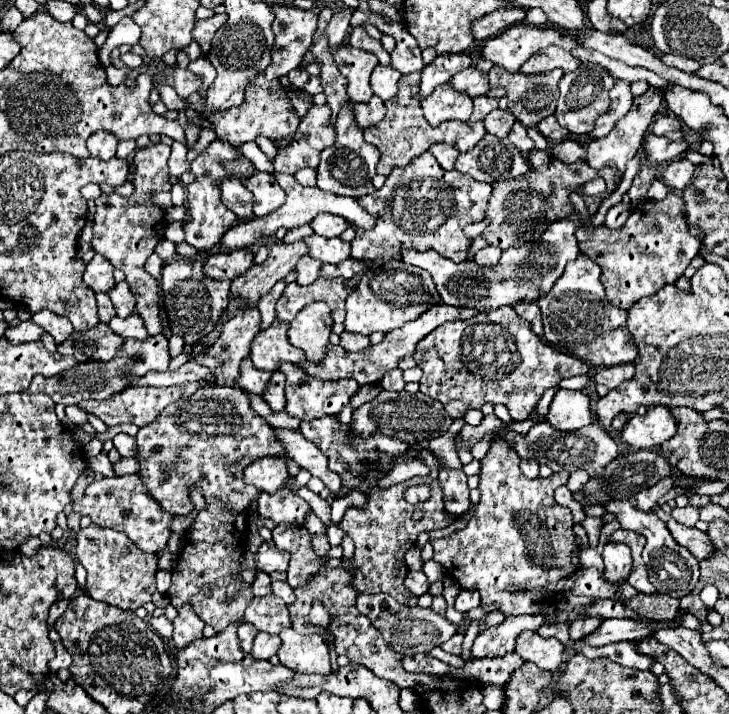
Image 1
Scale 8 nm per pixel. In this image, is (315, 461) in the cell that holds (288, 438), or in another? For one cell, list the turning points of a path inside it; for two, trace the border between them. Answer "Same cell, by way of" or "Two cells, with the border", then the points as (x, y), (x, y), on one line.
Same cell, by way of (312, 461)

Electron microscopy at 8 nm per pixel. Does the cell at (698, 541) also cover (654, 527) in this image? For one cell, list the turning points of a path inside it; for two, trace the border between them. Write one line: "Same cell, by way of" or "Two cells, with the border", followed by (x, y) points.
Two cells, with the border (666, 524), (673, 539), (681, 547), (688, 548), (699, 561)

